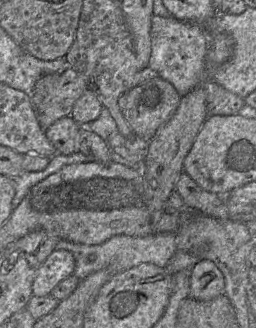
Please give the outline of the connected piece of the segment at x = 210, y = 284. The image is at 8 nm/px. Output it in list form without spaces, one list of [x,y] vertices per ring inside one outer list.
[[[200,259],[188,272],[190,298],[209,301],[224,295],[224,276],[211,260]]]

